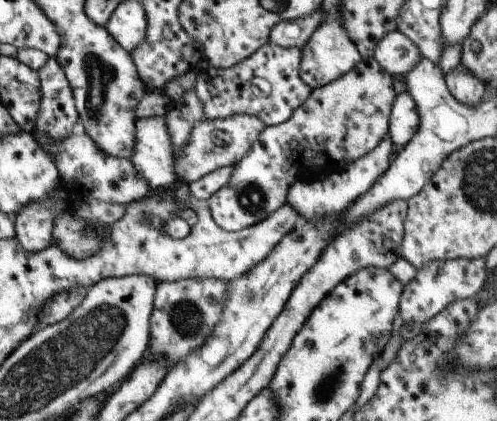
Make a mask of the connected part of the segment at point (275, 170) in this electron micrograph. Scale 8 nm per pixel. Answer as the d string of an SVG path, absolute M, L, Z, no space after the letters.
M361 58L348 73L336 81L313 89L310 97L293 111L290 119L278 125L266 126L266 129L260 132L250 152L234 166L230 181L210 196L209 208L218 227L237 232L270 217L287 203L290 185L301 179L298 171L302 161L310 165L316 164L317 169L334 171L370 153L382 141L382 137L389 133L390 114L396 94L393 76L384 70L375 58Z

